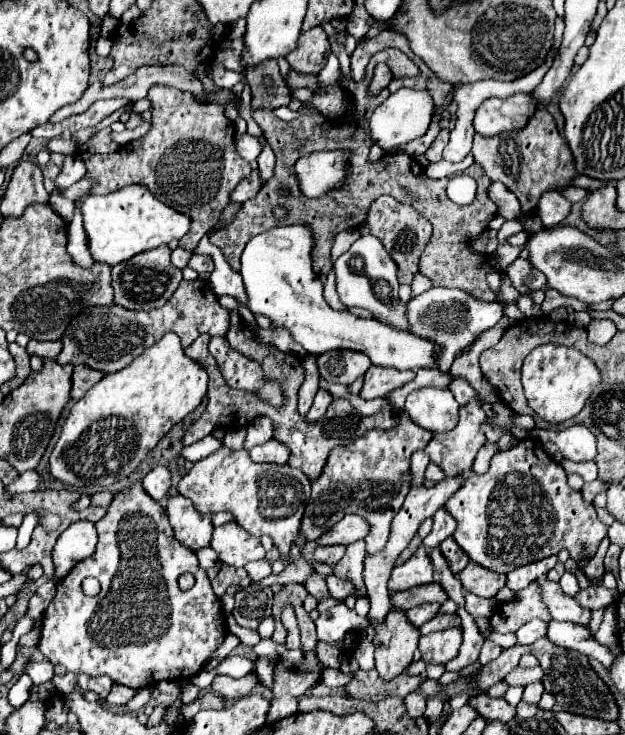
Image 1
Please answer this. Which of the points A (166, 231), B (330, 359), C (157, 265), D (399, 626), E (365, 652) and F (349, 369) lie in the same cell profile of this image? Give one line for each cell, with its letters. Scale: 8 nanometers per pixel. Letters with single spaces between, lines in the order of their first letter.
A
B F
C
D
E

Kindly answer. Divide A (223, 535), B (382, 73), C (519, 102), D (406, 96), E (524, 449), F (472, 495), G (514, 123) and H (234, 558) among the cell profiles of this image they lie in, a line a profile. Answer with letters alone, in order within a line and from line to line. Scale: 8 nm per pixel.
A H
B
C G
D
E F

